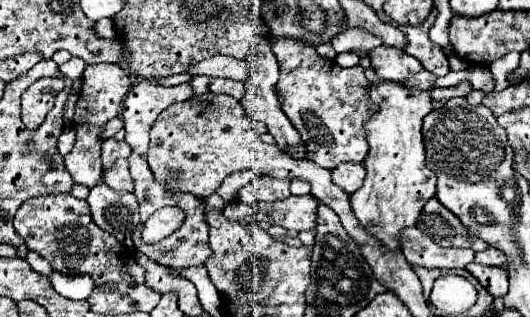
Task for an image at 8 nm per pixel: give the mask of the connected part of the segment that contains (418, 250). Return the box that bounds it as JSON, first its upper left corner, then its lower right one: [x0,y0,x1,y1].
[401,228,475,268]

